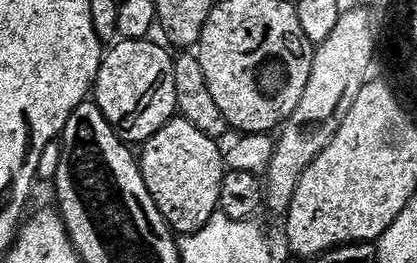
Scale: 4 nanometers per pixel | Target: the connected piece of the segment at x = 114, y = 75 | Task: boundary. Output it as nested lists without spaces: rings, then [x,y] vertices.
[[[117,41],[105,53],[96,77],[95,104],[102,116],[106,116],[116,135],[129,144],[147,142],[177,113],[174,80],[176,63],[173,55],[168,55],[158,43],[152,41]]]

